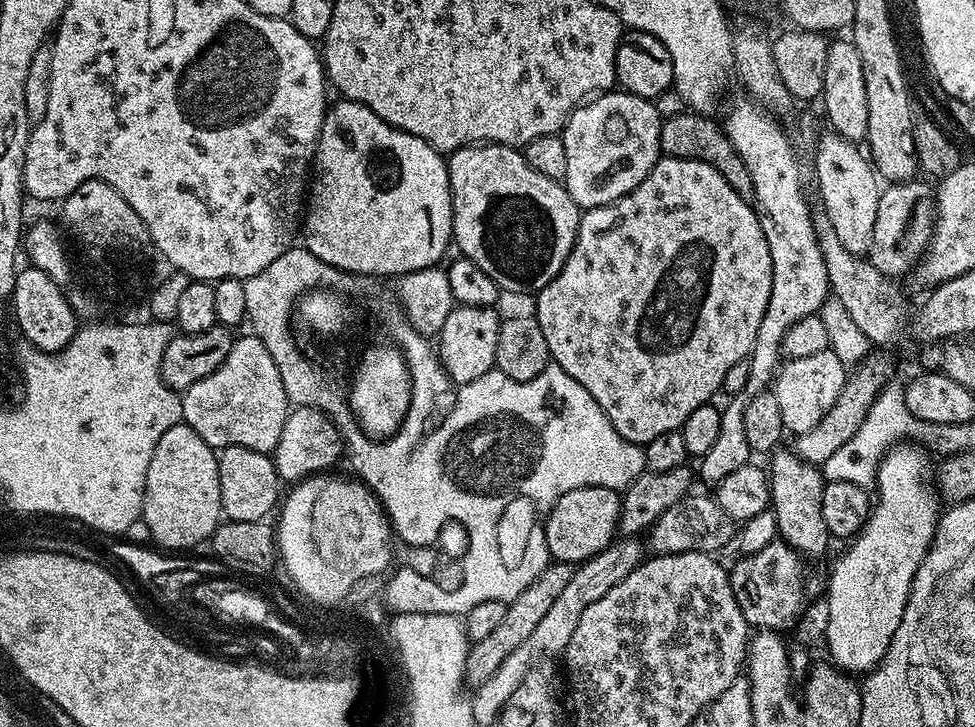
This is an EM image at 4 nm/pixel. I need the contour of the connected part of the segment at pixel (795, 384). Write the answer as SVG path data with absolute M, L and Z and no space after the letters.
M831 350L822 354L810 354L810 358L788 360L777 371L774 391L778 398L778 407L782 409L782 422L789 433L799 434L806 430L814 430L822 418L838 402L838 394L842 394L842 386L846 370L842 362L838 362L838 354Z

